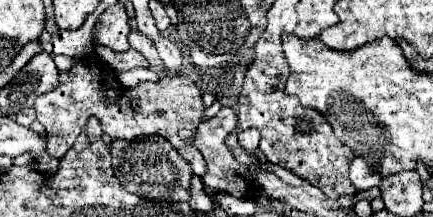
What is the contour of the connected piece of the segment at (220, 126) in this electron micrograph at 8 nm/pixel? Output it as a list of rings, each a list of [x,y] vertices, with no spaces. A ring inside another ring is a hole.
[[[221,108],[219,114],[207,122],[201,122],[199,128],[197,128],[197,134],[195,134],[195,148],[203,154],[205,162],[207,162],[207,174],[203,176],[203,184],[205,184],[205,190],[209,196],[215,196],[215,194],[231,194],[231,196],[237,196],[237,198],[251,198],[257,190],[255,190],[255,184],[253,184],[253,176],[251,172],[239,164],[235,160],[235,156],[227,150],[225,146],[225,136],[229,134],[227,128],[237,128],[237,114],[233,108]]]

